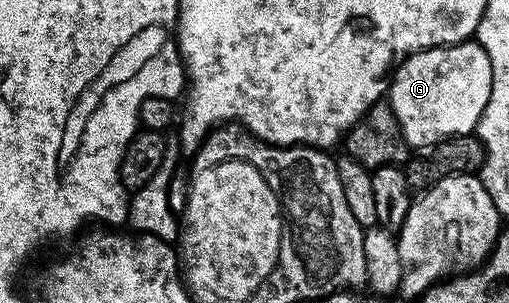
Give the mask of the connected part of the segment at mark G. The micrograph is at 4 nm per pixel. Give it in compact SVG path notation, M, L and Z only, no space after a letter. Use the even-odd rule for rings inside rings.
M468 40L452 46L419 50L402 59L396 65L389 82L389 101L401 124L401 132L410 146L436 146L447 138L458 138L460 134L471 134L474 131L489 100L489 84L493 84L489 56L485 56L485 48L481 48L478 42Z

